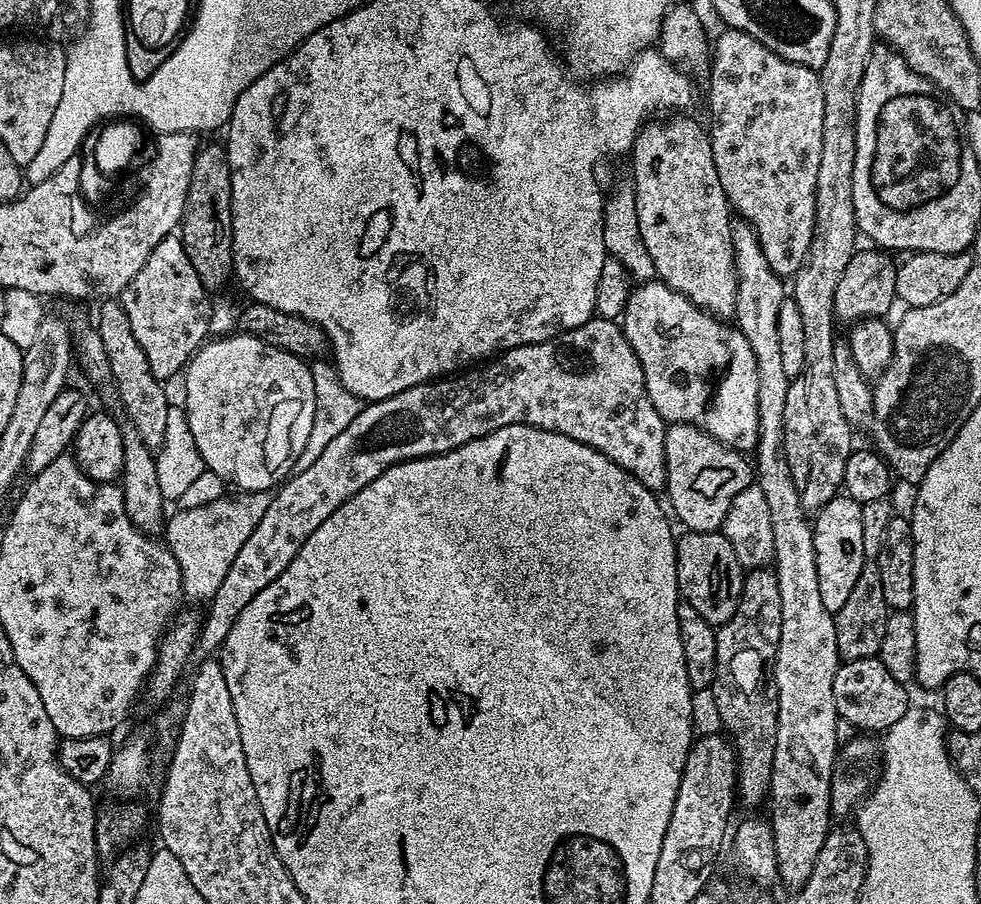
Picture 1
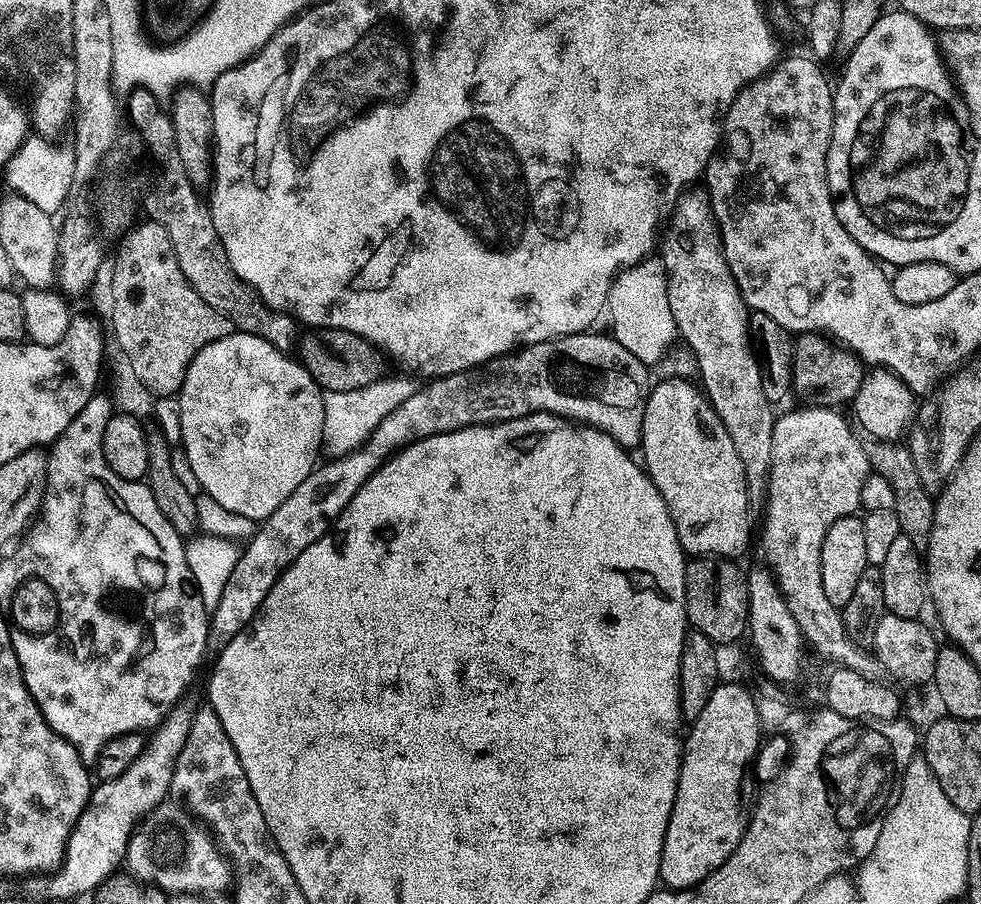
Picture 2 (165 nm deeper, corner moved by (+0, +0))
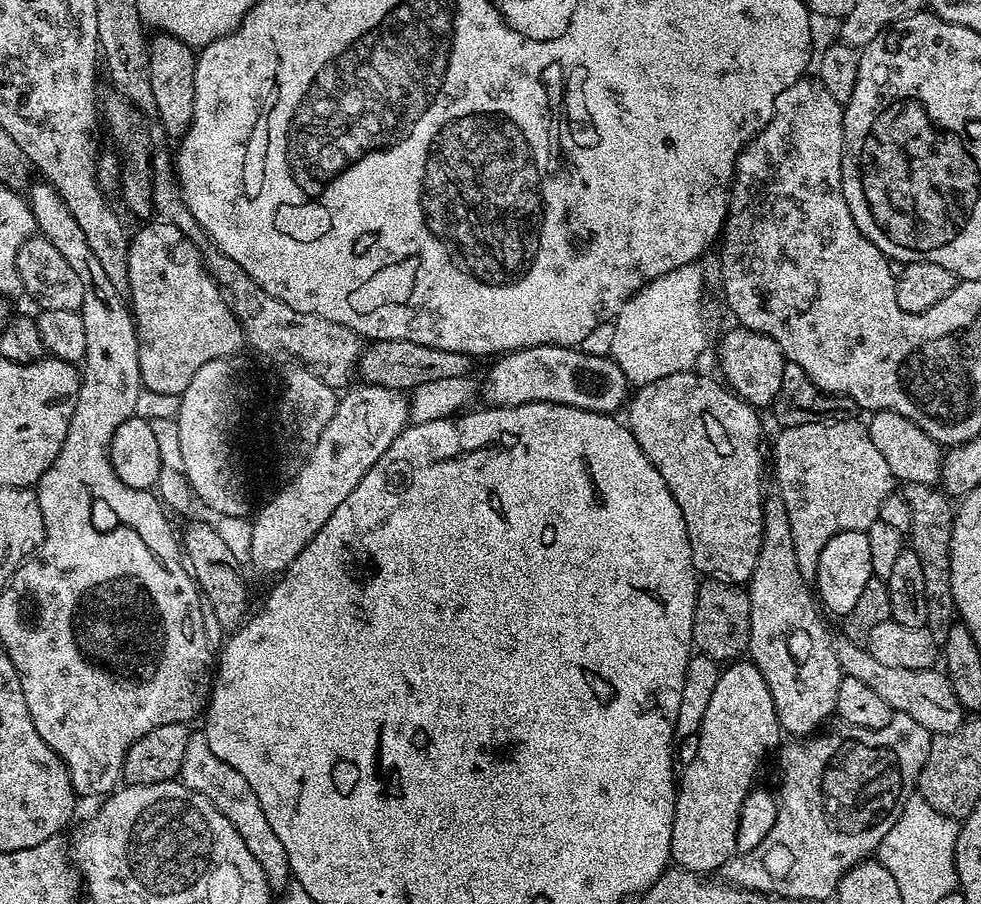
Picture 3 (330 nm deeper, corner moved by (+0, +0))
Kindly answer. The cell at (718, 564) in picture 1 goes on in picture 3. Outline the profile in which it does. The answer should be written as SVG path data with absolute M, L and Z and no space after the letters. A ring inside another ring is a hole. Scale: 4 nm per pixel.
M704 578L696 590L696 609L692 623L692 643L703 655L717 662L743 657L750 642L750 602L741 585L723 578Z

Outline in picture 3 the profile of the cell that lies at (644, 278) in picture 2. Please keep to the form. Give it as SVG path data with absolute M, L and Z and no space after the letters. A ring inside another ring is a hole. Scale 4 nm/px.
M687 264L674 271L668 271L644 285L639 291L632 293L623 306L617 309L614 324L614 339L610 355L623 374L636 386L643 386L658 378L669 377L670 374L691 371L696 360L704 350L706 332L702 320L702 294L704 292L704 274L701 265Z

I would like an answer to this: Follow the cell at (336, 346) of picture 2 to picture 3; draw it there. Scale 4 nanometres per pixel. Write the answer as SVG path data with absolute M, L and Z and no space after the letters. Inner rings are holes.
M373 340L361 351L358 376L365 384L392 388L395 392L403 393L438 378L468 376L468 364L470 358L461 352L438 350L409 340Z

